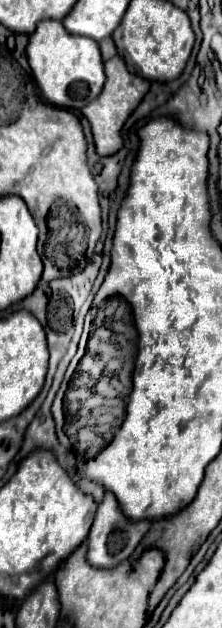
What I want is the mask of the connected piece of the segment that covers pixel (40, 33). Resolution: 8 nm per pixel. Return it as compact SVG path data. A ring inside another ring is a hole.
M42 21L30 35L26 55L40 91L48 103L64 109L82 109L94 101L98 93L102 93L106 73L100 47L88 37L74 37L66 33L60 21Z

